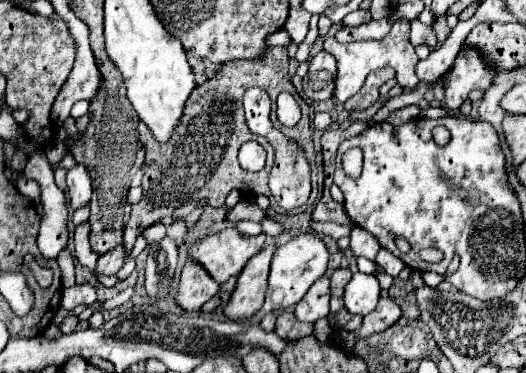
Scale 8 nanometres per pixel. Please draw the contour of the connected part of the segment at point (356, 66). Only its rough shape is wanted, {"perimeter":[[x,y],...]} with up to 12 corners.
{"perimeter":[[395,20],[383,40],[341,44],[337,58],[333,96],[347,102],[367,74],[391,66],[407,90],[419,82],[409,20]]}

